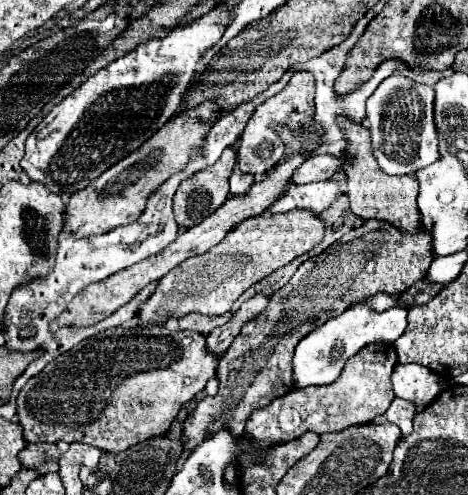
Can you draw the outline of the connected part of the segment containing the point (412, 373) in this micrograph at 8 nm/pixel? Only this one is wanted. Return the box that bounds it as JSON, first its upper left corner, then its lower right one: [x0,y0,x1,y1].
[391,364,443,412]

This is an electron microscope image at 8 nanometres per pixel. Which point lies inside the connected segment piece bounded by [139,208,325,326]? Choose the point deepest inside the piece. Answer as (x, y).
(211, 283)

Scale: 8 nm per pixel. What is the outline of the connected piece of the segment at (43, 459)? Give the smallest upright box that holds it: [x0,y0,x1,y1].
[19,444,59,476]

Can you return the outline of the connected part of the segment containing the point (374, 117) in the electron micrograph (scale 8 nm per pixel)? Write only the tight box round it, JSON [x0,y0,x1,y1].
[367,74,439,176]

